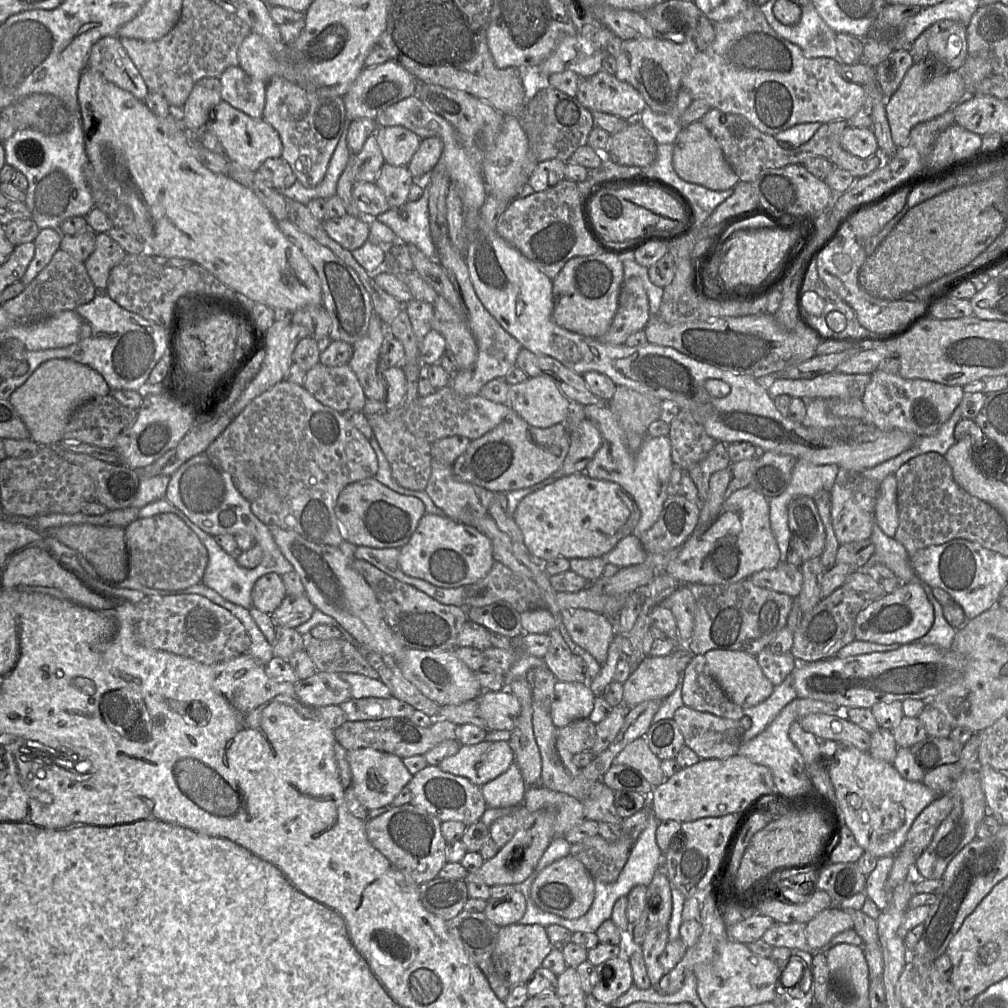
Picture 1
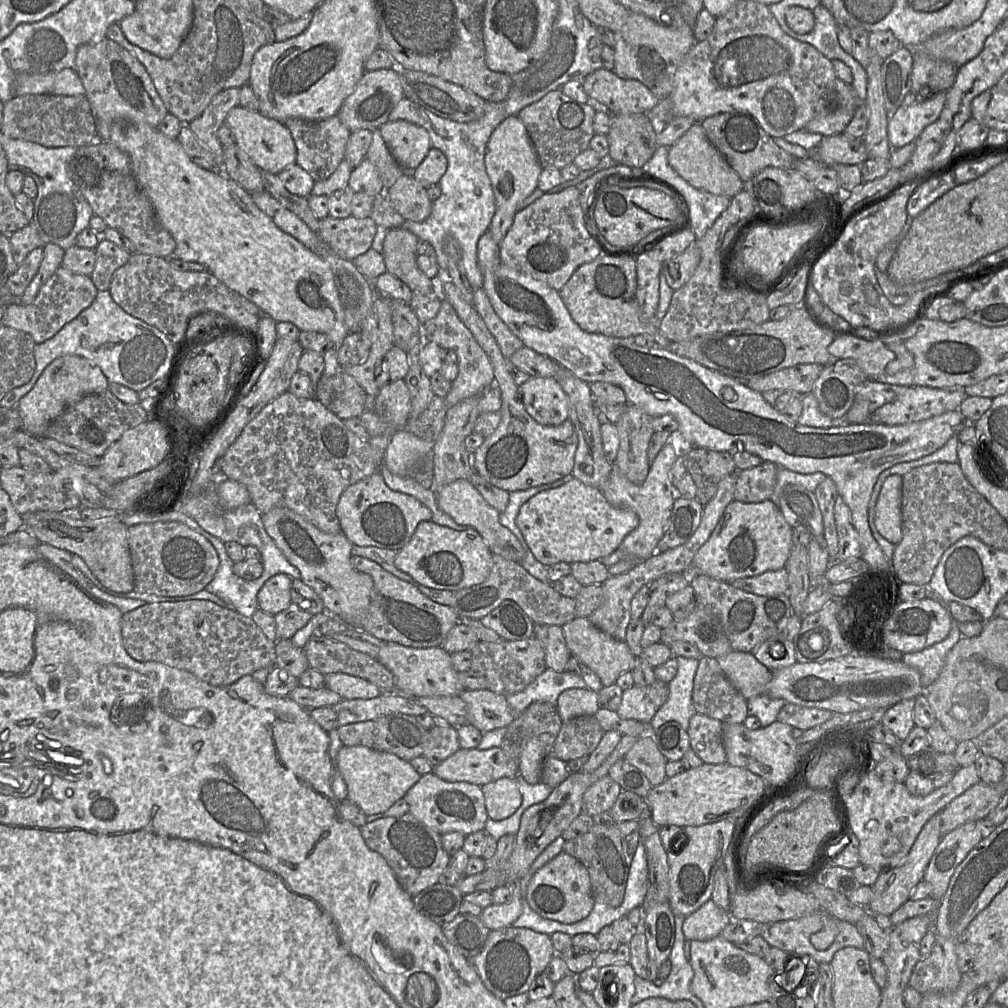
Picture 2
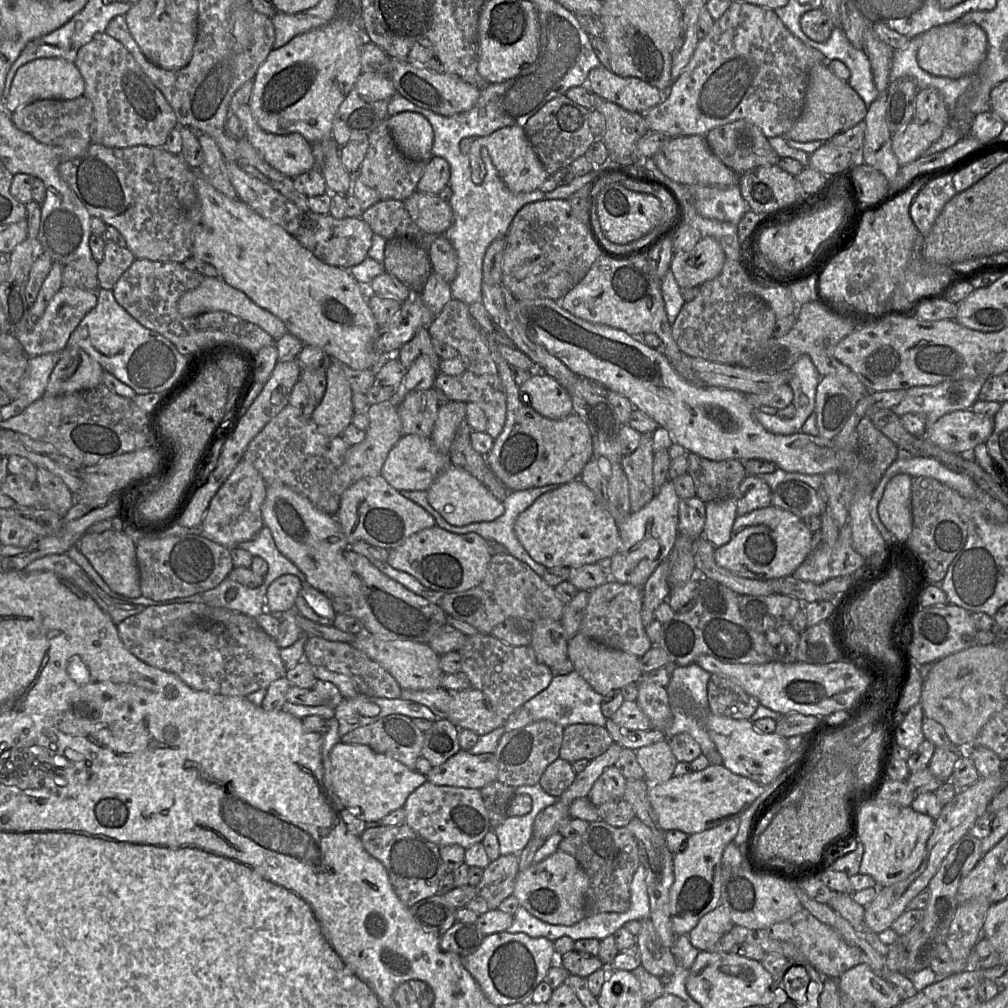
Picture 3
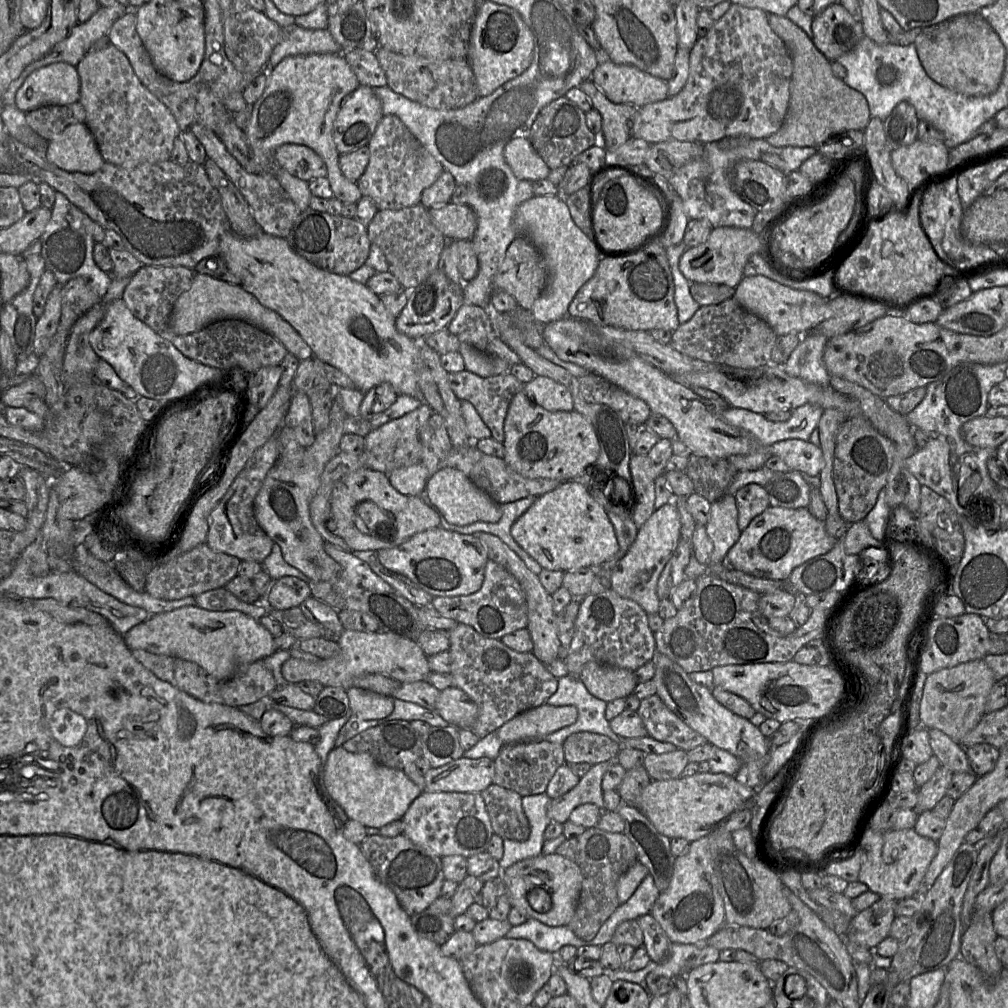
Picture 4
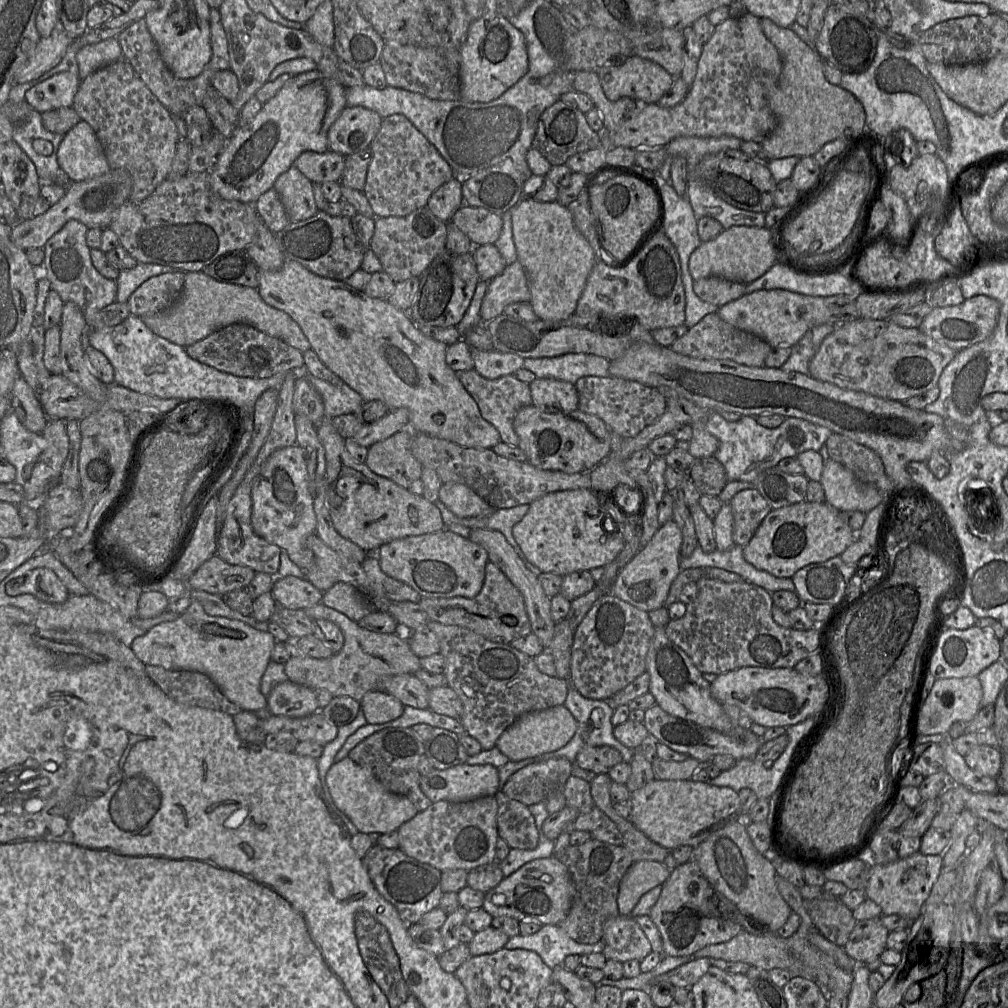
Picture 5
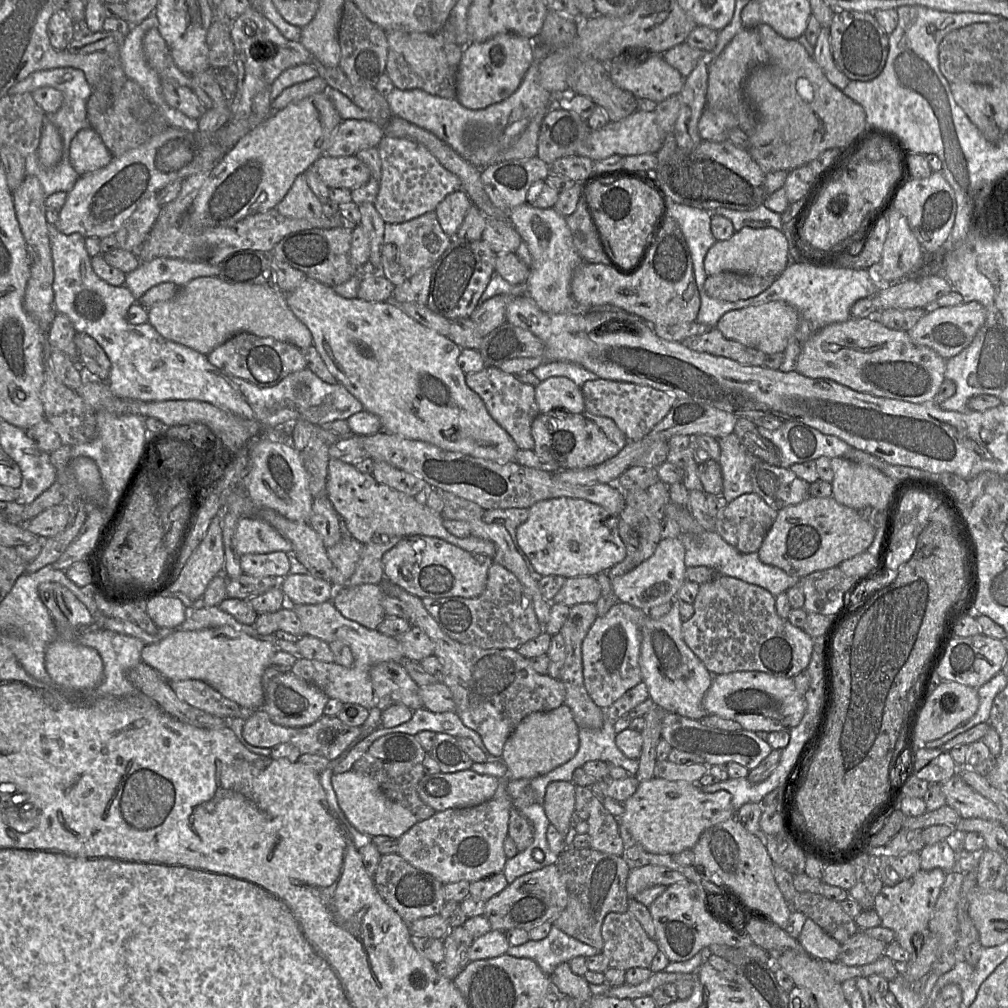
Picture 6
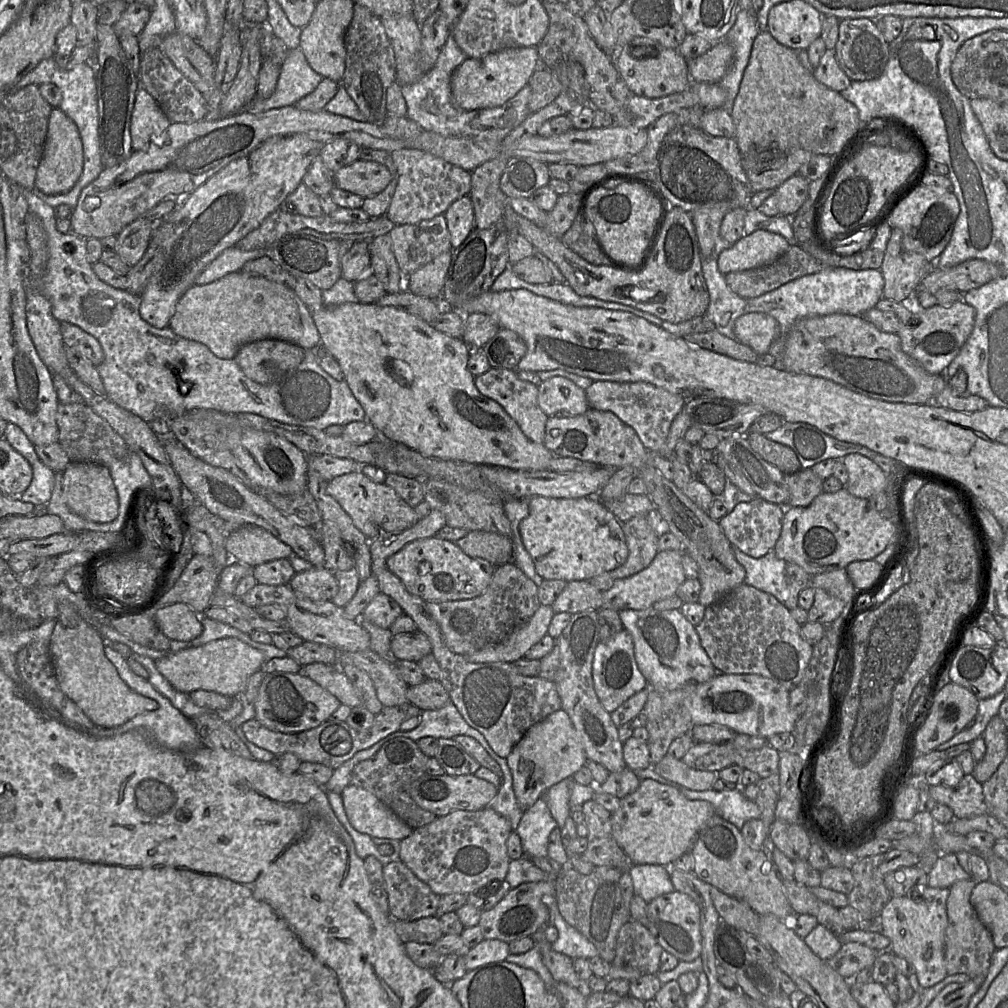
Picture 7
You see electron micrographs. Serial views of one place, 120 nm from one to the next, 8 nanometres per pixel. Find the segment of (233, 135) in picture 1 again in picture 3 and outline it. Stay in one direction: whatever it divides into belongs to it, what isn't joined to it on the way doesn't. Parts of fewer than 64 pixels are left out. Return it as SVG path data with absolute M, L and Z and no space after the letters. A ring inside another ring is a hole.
M249 105L233 111L245 129L245 138L262 158L280 173L295 178L315 168L312 144L301 134L277 135L266 132L256 122Z

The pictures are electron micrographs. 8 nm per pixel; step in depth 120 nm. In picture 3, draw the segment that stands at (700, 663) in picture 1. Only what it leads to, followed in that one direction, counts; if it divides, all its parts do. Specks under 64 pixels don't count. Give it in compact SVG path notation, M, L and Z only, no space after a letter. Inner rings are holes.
M711 674L707 685L708 709L714 715L746 720L759 706L758 700L728 678Z

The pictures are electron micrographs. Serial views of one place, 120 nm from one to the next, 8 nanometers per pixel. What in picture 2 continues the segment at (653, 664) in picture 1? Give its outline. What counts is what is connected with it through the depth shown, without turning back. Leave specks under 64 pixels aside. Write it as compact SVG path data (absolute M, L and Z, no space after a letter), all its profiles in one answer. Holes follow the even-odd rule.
M656 680L649 686L633 685L623 690L622 701L616 712L622 719L649 724L668 697L669 686L663 681Z

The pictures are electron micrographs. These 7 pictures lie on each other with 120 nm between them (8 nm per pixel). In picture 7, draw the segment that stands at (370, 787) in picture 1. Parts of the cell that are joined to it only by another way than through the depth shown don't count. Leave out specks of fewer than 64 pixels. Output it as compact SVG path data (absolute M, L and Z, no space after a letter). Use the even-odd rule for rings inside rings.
M349 784L341 797L351 825L361 833L401 841L414 830L374 794L361 787Z

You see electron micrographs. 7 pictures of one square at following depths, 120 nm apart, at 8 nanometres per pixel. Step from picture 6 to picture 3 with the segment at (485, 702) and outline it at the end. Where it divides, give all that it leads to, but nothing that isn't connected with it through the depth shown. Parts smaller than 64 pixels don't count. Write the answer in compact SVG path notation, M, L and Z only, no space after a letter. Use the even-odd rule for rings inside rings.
M490 634L468 636L459 653L461 672L467 675L473 688L485 694L505 721L517 708L546 689L553 678L551 668L538 662L530 645L510 646Z

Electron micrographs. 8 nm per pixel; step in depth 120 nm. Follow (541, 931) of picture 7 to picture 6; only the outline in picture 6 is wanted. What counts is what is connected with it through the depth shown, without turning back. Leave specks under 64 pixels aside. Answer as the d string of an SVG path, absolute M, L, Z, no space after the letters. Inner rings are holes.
M568 962L559 964L550 975L551 988L560 996L566 996L589 1003L592 993L584 976L574 974Z

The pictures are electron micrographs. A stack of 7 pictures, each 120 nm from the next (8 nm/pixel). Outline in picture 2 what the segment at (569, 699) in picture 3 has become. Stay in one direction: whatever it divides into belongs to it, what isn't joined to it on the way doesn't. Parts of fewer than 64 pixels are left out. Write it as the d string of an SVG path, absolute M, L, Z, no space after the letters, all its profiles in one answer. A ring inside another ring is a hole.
M549 668L521 692L506 696L514 717L521 715L534 702L547 702L557 707L559 695L571 688L588 688L576 672L556 672Z

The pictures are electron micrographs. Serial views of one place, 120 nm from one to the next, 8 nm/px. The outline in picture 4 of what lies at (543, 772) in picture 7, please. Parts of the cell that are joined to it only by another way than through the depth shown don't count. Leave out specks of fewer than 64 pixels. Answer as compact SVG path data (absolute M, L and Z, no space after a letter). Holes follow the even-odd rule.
M543 704L541 706L525 710L503 724L495 732L503 744L524 742L538 739L551 734L563 727L573 724L578 718L578 710L573 705L552 706Z

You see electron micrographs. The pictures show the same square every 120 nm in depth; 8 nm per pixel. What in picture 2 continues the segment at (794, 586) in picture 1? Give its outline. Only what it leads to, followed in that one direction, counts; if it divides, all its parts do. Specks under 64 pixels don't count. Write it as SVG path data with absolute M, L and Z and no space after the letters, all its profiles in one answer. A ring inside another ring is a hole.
M786 568L775 571L767 571L757 576L740 578L733 581L724 581L730 583L735 588L741 589L745 592L756 594L759 596L775 596L785 594L788 590L788 572Z

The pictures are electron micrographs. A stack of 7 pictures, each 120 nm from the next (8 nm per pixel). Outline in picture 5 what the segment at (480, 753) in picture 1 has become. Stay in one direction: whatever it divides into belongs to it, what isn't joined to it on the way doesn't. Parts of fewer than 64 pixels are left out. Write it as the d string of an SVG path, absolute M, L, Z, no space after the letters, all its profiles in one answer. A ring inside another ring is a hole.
M463 763L443 770L432 769L420 778L421 790L432 803L494 796L499 791L498 784L498 768L490 764Z

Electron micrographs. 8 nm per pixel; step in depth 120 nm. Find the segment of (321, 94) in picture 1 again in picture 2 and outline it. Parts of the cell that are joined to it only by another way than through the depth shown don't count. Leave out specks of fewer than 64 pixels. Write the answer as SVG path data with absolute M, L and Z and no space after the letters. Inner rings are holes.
M336 114L326 119L308 121L300 118L289 118L283 121L290 130L297 149L296 164L301 166L314 181L328 178L345 157L346 144L351 131Z

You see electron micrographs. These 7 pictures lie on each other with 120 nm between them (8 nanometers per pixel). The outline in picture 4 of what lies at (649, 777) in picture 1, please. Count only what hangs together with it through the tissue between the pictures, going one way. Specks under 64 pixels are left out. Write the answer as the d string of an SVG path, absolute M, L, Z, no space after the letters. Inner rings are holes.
M677 749L663 754L647 753L643 766L651 780L665 781L682 778L681 773L689 762L687 752Z

